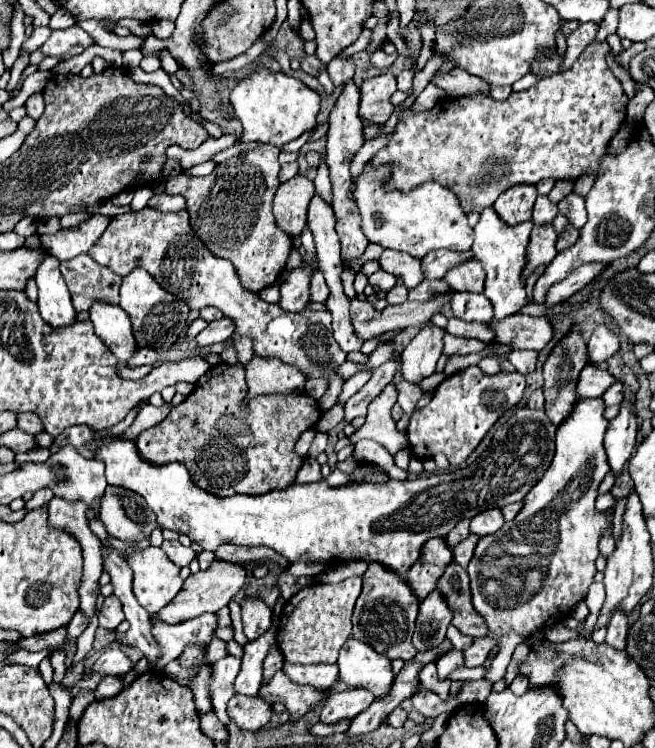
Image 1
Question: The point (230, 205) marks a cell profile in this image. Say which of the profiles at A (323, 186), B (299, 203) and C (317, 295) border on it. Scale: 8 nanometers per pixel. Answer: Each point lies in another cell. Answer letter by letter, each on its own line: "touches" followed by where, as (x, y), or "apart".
A: apart
B: touches (274, 215)
C: apart

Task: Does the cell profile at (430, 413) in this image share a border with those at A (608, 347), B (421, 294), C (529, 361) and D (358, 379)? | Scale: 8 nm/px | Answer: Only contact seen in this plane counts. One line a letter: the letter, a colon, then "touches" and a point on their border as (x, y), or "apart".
A: apart
B: apart
C: touches (521, 374)
D: apart

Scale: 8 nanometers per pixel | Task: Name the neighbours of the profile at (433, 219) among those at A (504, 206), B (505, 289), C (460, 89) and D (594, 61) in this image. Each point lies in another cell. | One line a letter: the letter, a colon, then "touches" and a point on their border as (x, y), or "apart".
A: apart
B: touches (472, 239)
C: apart
D: touches (418, 185)

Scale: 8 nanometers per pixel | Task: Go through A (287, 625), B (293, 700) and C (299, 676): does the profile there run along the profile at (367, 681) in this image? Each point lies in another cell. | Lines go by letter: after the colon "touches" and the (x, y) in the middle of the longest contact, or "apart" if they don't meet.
A: touches (341, 647)
B: apart
C: touches (338, 670)

